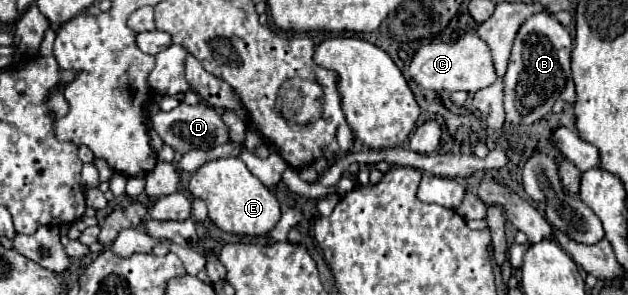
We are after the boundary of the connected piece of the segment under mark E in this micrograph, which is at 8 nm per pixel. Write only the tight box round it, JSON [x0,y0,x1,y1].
[190,156,280,236]

